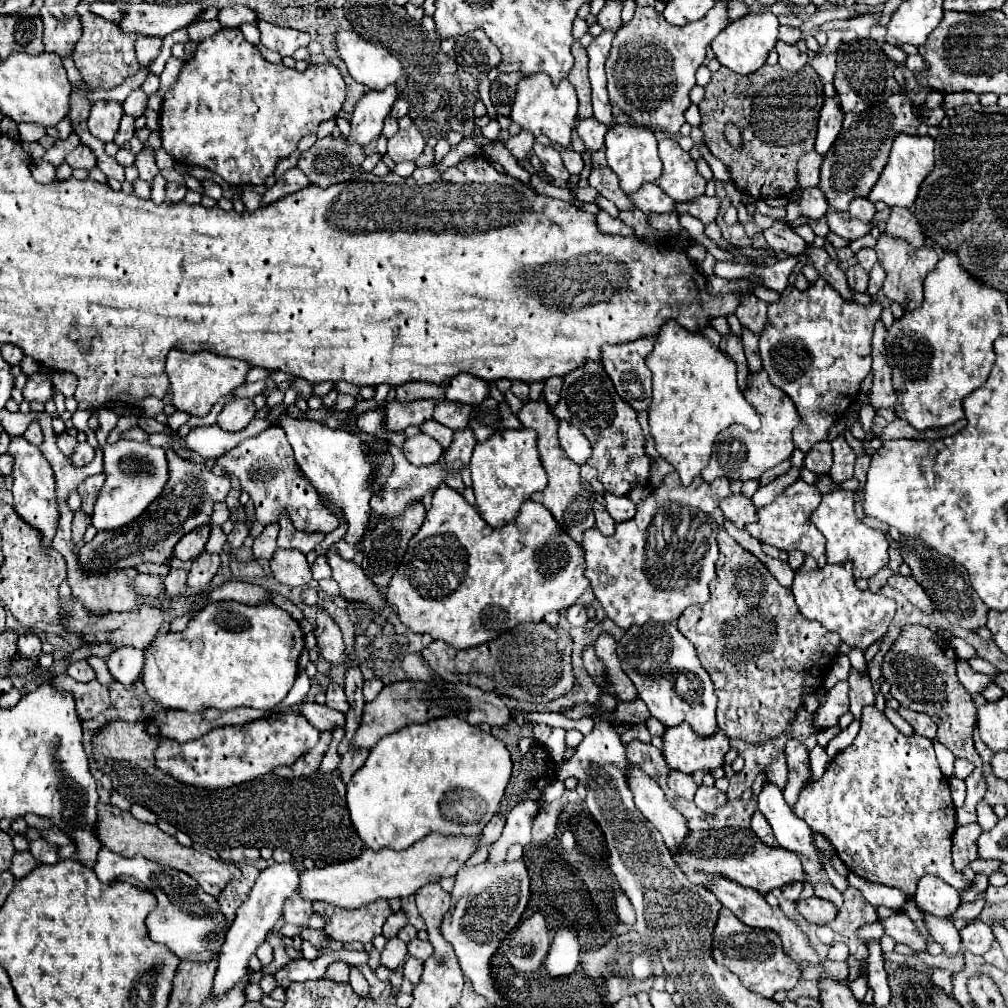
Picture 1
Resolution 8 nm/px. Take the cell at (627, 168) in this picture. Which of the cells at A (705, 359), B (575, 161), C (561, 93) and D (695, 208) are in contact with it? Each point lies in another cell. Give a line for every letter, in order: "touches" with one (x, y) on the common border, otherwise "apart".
A: apart
B: apart
C: apart
D: apart

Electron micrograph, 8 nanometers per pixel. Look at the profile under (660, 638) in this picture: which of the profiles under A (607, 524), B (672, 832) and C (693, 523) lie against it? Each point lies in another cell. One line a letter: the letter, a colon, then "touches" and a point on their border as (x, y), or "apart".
A: apart
B: apart
C: touches (648, 622)

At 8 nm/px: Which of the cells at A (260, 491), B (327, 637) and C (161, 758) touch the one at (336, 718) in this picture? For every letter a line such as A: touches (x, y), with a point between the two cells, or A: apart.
A: apart
B: apart
C: touches (308, 720)

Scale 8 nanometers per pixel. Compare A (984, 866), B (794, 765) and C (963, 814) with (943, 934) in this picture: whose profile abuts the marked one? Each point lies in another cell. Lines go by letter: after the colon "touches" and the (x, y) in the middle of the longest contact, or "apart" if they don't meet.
A: apart
B: apart
C: apart

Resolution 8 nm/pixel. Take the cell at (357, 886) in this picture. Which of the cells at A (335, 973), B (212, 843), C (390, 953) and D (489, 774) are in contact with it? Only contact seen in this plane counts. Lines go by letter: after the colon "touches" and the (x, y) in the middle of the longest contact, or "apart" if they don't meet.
A: apart
B: touches (346, 860)
C: apart
D: touches (420, 839)

